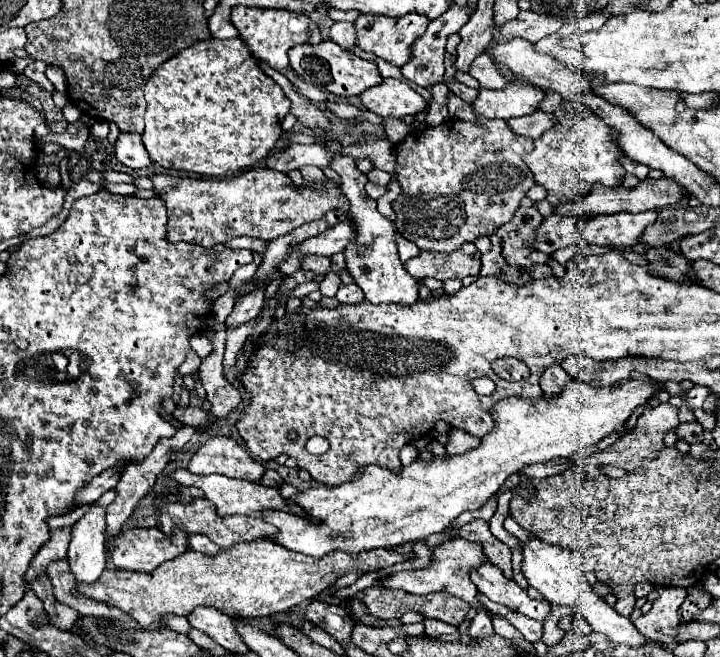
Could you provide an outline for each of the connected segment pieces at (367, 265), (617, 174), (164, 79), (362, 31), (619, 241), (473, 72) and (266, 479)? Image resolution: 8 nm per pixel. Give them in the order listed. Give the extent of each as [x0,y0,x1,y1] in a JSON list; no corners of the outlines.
[[323,139,419,305],[525,101,625,207],[143,37,289,177],[357,15,429,65],[579,211,657,249],[469,55,509,89],[260,469,285,487]]

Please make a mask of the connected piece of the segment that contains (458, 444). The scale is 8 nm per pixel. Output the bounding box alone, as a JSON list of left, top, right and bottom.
[445,429,481,455]

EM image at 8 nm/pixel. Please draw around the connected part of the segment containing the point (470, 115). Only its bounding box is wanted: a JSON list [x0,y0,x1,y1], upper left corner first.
[447,92,475,121]

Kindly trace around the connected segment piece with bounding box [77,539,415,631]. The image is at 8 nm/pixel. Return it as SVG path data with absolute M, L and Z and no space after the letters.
M271 539L259 543L239 543L219 555L207 557L195 551L187 551L171 563L163 563L151 575L135 575L135 571L103 571L99 581L85 585L77 583L79 591L95 601L109 603L127 611L143 629L159 631L165 629L161 619L169 615L191 615L197 607L215 607L229 615L239 615L245 619L265 617L273 613L289 611L299 603L313 599L327 587L331 587L337 577L357 571L381 571L399 561L415 559L401 555L393 549L375 549L361 555L343 555L343 551L331 551L321 559L291 551Z

